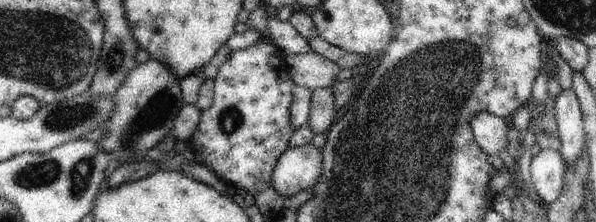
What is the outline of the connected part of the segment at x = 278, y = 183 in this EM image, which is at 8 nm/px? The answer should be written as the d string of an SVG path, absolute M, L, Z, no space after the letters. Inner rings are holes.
M290 147L276 163L271 184L283 198L291 199L313 187L323 171L323 154L314 147Z

